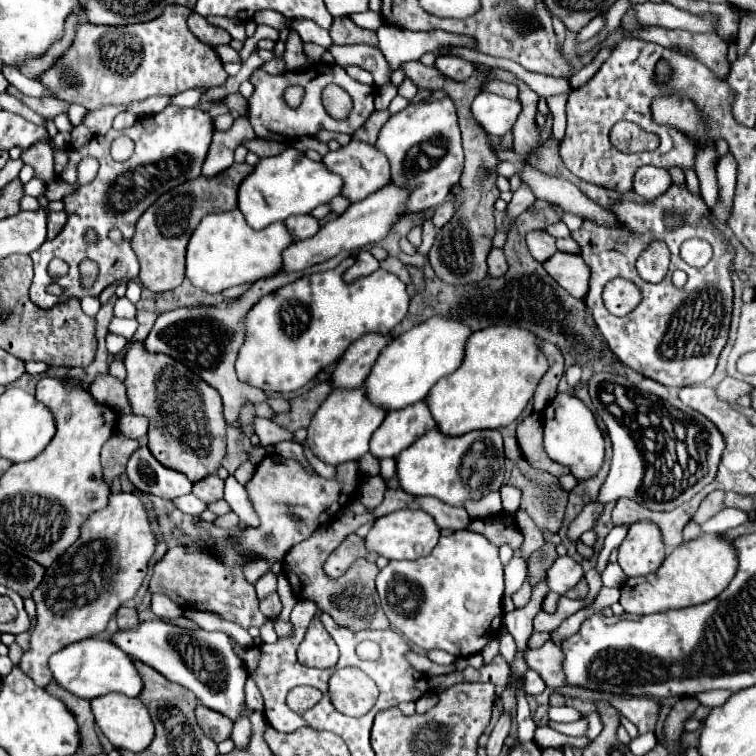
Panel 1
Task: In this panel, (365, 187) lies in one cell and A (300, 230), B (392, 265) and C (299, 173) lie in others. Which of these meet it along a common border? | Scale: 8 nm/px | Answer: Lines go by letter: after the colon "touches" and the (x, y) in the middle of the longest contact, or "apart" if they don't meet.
A: apart
B: apart
C: touches (336, 174)

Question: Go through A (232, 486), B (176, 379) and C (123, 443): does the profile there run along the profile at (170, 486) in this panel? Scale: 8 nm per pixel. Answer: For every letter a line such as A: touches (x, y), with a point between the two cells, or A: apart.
A: apart
B: touches (164, 465)
C: touches (130, 456)

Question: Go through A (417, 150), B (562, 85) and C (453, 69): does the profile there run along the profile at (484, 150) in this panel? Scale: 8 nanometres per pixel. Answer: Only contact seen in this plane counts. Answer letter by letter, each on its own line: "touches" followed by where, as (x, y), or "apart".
A: touches (458, 126)
B: touches (518, 78)
C: touches (449, 78)

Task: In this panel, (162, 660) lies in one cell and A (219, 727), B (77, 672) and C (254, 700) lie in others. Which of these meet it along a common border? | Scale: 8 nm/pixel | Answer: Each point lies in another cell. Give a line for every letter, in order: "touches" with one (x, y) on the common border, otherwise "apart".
A: touches (217, 712)
B: touches (120, 648)
C: touches (245, 695)

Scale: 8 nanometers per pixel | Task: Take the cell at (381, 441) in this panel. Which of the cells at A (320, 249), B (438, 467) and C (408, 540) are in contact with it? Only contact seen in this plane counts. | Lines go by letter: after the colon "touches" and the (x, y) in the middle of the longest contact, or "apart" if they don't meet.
A: apart
B: touches (415, 440)
C: apart

